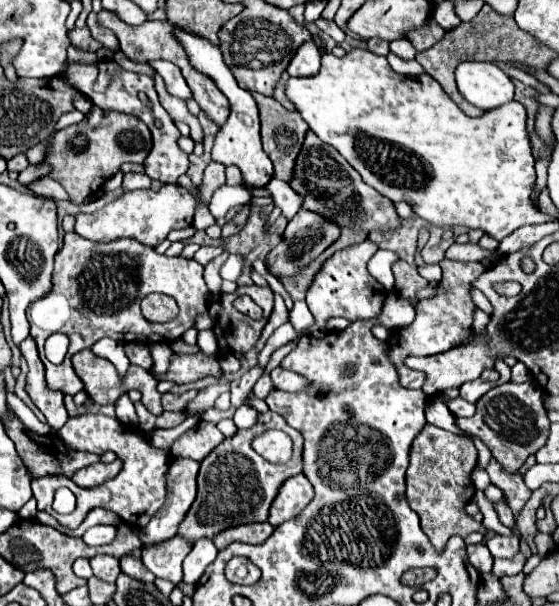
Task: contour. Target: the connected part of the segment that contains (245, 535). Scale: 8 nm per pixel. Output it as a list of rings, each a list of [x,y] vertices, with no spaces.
[[[269,522],[265,524],[245,524],[241,528],[229,528],[229,532],[221,532],[221,536],[215,536],[213,544],[217,550],[223,550],[231,542],[245,542],[245,544],[263,544],[271,534],[273,526]]]

